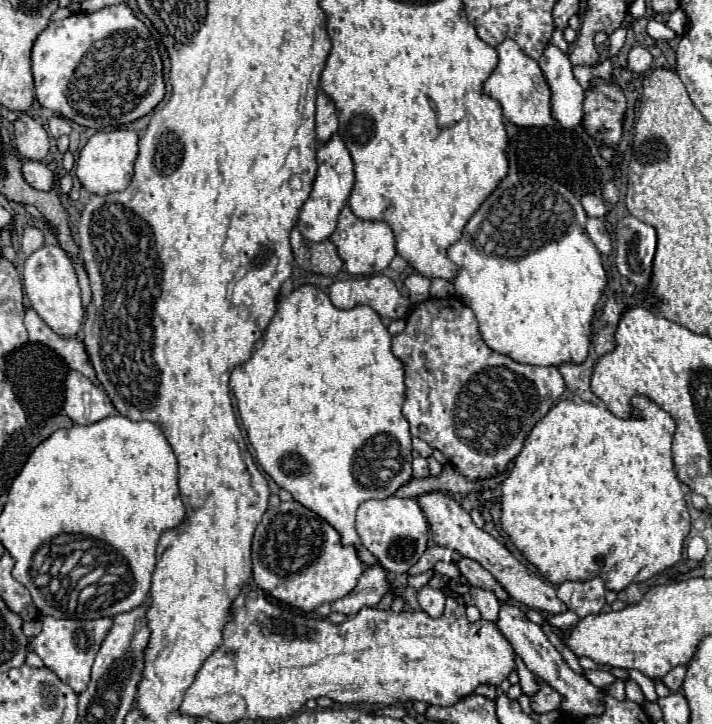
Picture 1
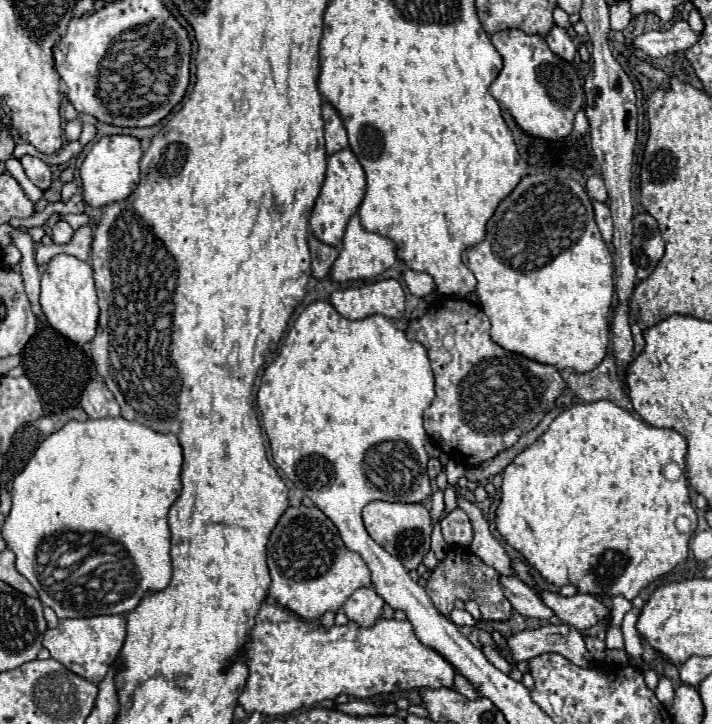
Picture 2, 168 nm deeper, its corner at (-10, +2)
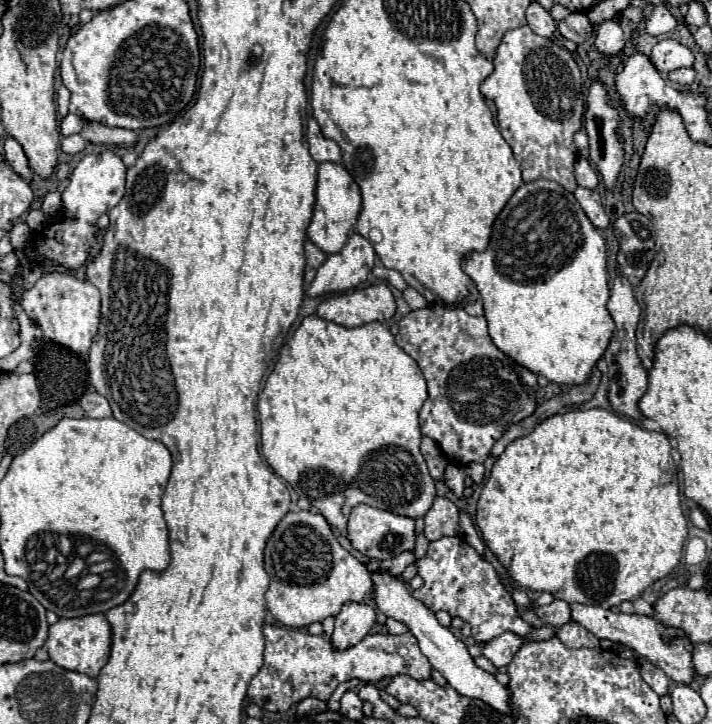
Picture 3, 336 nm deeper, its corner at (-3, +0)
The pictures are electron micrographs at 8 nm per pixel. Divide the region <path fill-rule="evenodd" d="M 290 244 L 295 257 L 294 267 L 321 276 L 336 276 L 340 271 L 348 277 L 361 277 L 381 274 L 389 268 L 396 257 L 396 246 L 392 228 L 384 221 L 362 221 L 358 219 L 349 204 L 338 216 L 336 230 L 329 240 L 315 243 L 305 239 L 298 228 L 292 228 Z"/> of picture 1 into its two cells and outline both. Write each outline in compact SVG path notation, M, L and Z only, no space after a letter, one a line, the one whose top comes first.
M349 204L345 205L338 216L336 230L329 238L336 247L336 252L344 262L344 275L361 277L381 274L389 268L396 257L396 246L392 228L384 221L362 221L358 219Z
M295 227L291 231L290 244L295 257L294 267L321 276L336 276L340 271L344 271L344 262L332 241L312 242L305 239Z

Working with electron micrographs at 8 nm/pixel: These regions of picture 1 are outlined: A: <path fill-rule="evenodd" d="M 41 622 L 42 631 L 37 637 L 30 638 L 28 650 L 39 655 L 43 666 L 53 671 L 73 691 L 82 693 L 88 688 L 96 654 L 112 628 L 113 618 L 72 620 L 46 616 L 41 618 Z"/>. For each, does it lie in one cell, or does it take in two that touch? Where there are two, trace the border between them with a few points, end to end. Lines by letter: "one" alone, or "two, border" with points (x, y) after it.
A: one

